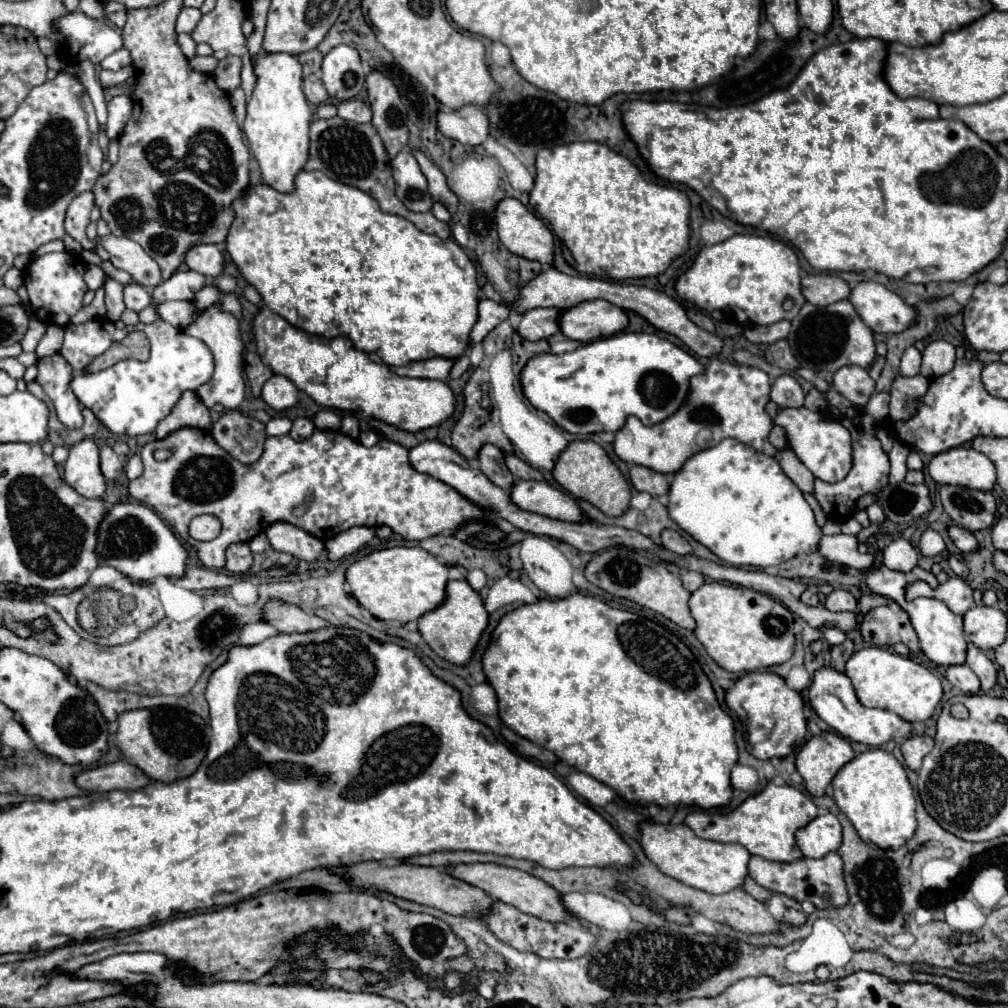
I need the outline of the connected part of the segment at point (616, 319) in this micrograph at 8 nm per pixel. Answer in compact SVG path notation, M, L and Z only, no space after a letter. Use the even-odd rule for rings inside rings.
M606 300L582 302L560 316L562 334L578 342L608 338L622 332L626 326L626 312Z

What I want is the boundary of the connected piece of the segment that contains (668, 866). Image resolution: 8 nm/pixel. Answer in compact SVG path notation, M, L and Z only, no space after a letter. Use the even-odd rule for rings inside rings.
M640 824L642 836L640 844L644 854L668 876L684 882L686 886L710 892L710 894L726 894L744 884L748 876L748 860L750 852L740 844L720 844L712 840L698 838L688 826L674 824Z

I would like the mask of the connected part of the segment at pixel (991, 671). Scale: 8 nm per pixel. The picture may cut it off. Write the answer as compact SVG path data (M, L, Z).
M968 644L968 658L966 658L966 664L974 670L974 674L980 678L982 682L982 690L988 692L996 686L998 682L998 670L994 668L992 660L982 652L978 650L974 644Z

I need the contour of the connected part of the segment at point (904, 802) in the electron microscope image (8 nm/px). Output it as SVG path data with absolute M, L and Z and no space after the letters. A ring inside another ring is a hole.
M872 748L862 752L860 756L856 756L852 762L848 762L832 780L832 790L834 790L834 802L838 804L838 808L852 820L854 828L858 830L860 838L864 842L872 842L882 850L896 850L900 846L904 846L916 832L918 822L916 822L916 796L912 790L912 784L906 776L906 770L902 768L902 764L886 750L882 748Z

